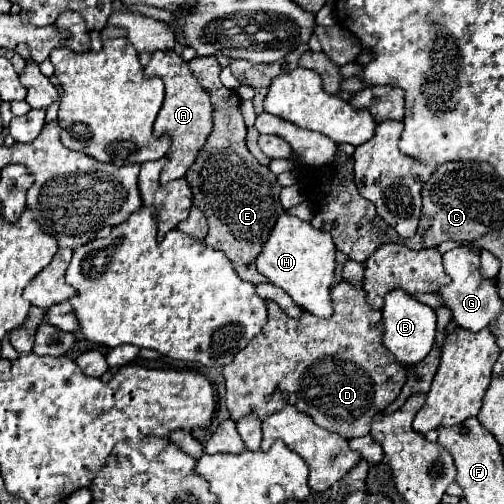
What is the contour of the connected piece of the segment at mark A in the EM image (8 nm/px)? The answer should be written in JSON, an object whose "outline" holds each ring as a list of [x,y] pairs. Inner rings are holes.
{"outline":[[[175,50],[173,52],[153,52],[149,64],[145,66],[145,74],[159,76],[165,84],[165,102],[155,120],[155,132],[171,134],[171,138],[173,138],[171,148],[167,152],[169,164],[161,172],[161,184],[167,186],[169,180],[177,180],[177,178],[185,176],[189,166],[195,162],[197,152],[207,142],[211,128],[213,128],[213,106],[211,106],[211,98],[205,92],[205,88],[189,72],[189,64]]]}

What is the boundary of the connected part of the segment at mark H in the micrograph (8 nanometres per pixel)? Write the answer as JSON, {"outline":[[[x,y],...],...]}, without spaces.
{"outline":[[[291,214],[279,216],[263,252],[257,258],[257,270],[271,280],[271,284],[283,288],[303,310],[329,318],[333,314],[331,286],[335,274],[335,244],[329,232],[313,228]]]}

